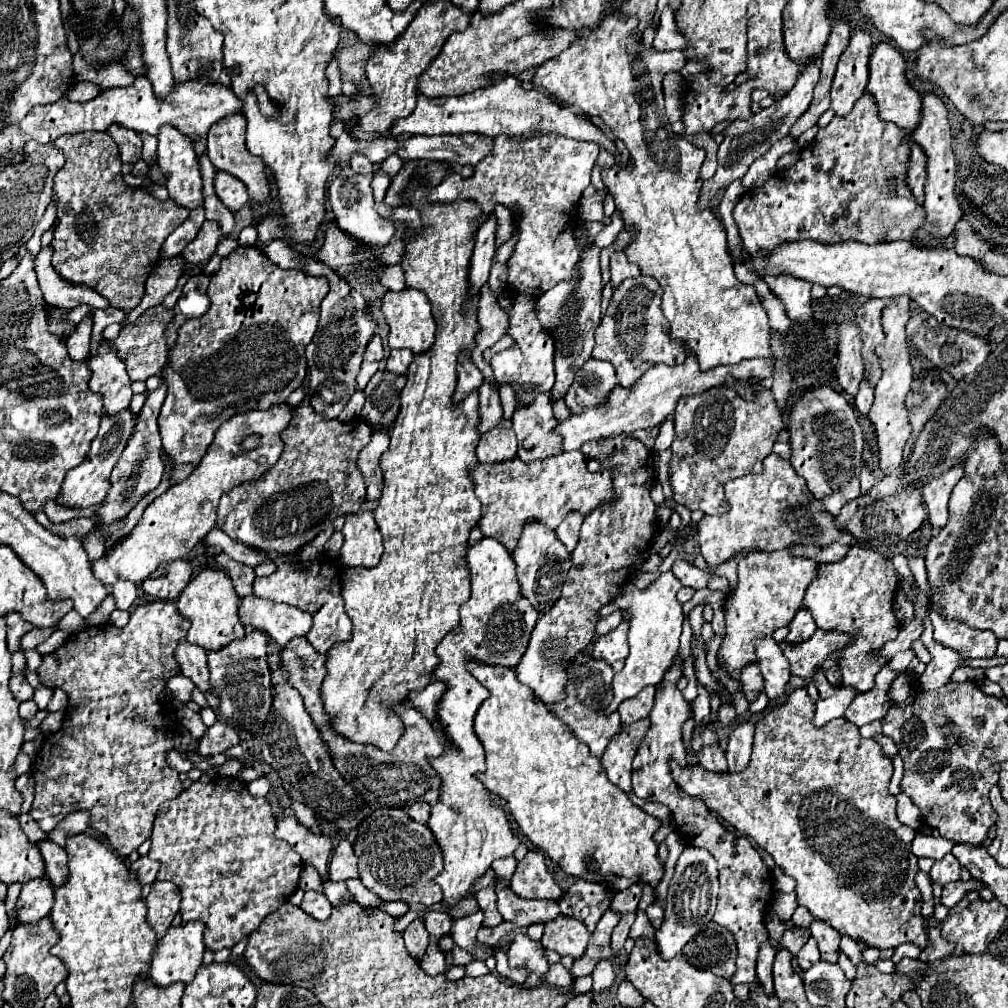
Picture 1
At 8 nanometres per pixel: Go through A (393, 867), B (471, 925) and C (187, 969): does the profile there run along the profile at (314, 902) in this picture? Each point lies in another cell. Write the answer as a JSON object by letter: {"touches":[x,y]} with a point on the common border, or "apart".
{"A":"apart","B":"apart","C":"apart"}

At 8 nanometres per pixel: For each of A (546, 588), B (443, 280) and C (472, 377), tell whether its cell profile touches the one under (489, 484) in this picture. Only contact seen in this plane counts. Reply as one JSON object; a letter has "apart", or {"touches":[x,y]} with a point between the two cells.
{"A":{"touches":[522,531]},"B":{"touches":[475,492]},"C":"apart"}

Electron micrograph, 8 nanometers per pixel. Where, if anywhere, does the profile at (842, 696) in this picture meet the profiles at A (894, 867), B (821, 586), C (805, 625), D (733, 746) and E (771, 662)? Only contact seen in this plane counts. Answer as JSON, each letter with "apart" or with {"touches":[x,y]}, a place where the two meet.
{"A":{"touches":[826,723]},"B":{"touches":[852,688]},"C":"apart","D":"apart","E":"apart"}

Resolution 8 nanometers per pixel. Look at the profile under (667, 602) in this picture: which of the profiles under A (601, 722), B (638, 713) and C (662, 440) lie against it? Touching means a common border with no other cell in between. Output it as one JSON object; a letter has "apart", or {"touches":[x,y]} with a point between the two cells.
{"A":{"touches":[611,698]},"B":{"touches":[635,696]},"C":"apart"}

